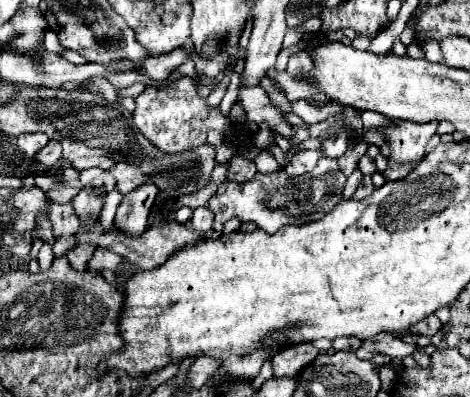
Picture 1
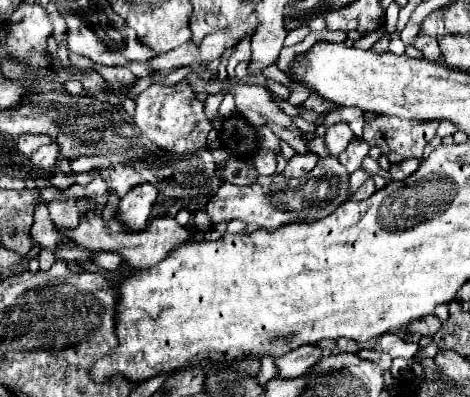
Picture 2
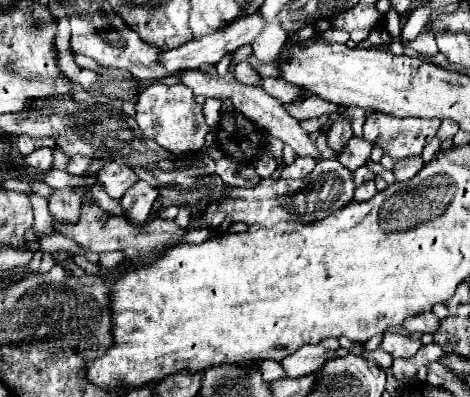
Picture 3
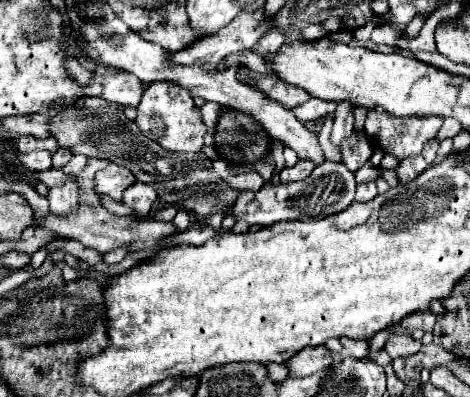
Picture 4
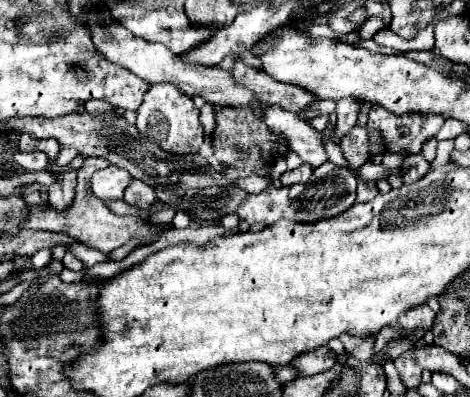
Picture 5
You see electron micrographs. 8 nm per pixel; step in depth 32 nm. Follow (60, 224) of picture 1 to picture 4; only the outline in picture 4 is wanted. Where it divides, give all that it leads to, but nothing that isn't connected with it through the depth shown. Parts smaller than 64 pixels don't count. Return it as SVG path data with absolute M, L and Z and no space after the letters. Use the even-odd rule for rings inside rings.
M68 174L68 180L64 186L54 186L48 190L48 202L50 212L56 216L70 216L70 212L76 210L78 188L76 188L76 176Z

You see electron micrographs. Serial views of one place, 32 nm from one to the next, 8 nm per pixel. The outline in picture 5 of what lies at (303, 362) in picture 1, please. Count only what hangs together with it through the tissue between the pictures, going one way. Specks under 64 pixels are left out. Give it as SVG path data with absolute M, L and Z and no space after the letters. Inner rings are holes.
M320 346L314 352L306 352L304 356L298 356L292 364L298 368L300 376L312 376L312 374L330 370L336 362L338 362L338 356L328 346Z

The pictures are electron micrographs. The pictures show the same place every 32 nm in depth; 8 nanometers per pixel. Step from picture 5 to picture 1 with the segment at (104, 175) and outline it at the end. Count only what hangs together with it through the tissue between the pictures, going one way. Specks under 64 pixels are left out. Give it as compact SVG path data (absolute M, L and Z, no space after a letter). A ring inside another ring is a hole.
M118 162L114 168L110 168L110 172L116 180L116 190L120 194L128 194L136 186L140 186L144 182L150 182L150 178L144 176L142 170L136 164L130 164L130 162Z

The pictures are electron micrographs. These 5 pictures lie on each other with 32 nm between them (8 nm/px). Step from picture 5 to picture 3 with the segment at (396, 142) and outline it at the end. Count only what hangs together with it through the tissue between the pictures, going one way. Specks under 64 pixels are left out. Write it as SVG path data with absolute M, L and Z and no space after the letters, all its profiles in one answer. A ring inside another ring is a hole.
M372 112L366 118L364 134L368 136L368 124L374 124L378 136L384 138L384 152L390 154L394 160L420 156L426 142L430 142L442 120L400 120L392 116L384 116L384 112Z

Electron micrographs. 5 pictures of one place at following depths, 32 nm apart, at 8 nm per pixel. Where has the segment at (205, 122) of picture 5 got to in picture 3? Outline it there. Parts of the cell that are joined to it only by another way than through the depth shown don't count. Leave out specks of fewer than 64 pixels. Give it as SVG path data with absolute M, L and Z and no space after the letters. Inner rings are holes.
M206 100L204 106L202 106L202 112L204 112L204 118L206 118L206 124L214 130L216 124L220 122L220 102L218 100Z

